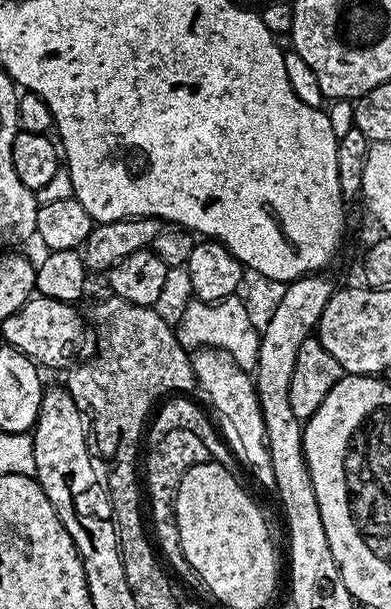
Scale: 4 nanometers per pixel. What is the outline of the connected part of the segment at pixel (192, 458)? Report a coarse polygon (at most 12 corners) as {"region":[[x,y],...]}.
{"region":[[191,431],[164,433],[149,451],[150,529],[169,570],[200,577],[182,555],[176,496],[182,475],[207,461]]}

